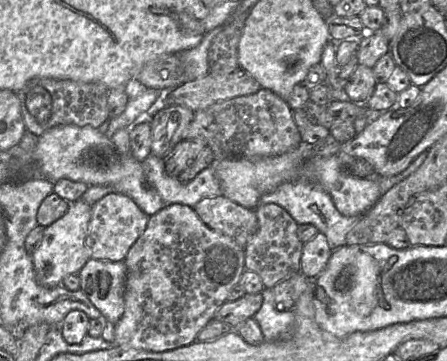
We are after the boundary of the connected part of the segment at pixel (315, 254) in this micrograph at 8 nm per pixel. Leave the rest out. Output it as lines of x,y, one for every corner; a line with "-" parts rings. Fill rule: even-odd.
318,233
303,244
300,272
308,279
315,279
326,267
333,251
324,234

